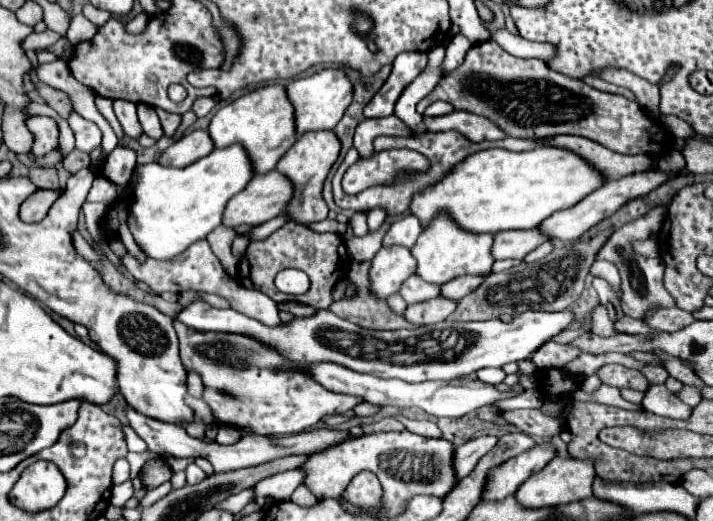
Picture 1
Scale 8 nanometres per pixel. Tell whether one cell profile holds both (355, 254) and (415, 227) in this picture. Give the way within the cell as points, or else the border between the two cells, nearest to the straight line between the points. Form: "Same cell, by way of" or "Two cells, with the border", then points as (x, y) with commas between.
Two cells, with the border (383, 245), (384, 236), (388, 233), (388, 230), (391, 228), (391, 222)

